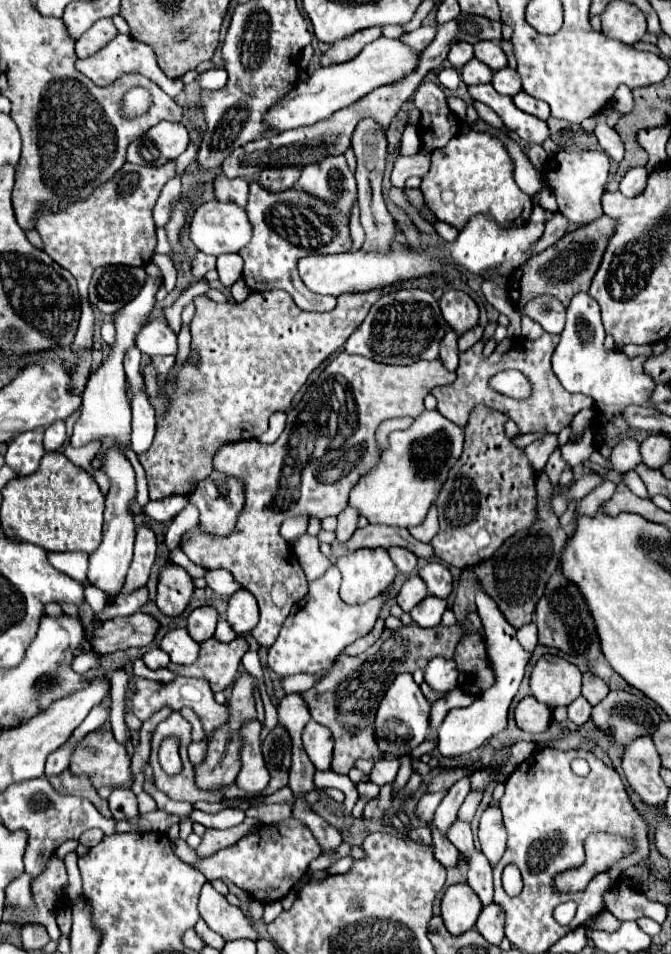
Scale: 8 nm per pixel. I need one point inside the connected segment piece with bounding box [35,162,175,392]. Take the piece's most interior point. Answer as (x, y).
(110, 227)

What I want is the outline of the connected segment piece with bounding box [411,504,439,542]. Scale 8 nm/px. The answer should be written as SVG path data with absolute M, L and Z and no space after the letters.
M435 504L431 505L429 509L429 514L425 518L423 524L411 528L411 534L417 538L417 540L423 540L423 542L429 542L439 530L439 520L438 520L438 511Z

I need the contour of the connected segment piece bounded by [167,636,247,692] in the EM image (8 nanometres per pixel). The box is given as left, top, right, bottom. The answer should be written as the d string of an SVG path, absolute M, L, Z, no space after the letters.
M237 636L229 643L217 642L209 638L201 642L201 652L197 662L189 666L169 664L179 676L195 676L209 680L213 692L219 692L231 686L238 677L238 667L242 656L247 652L247 642L243 636Z

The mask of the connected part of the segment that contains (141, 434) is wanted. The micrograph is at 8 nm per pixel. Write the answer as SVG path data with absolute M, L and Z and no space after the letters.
M131 348L125 354L125 374L129 382L129 398L133 408L133 434L131 448L135 454L149 450L155 438L155 410L145 394L145 382L141 374L141 350Z

